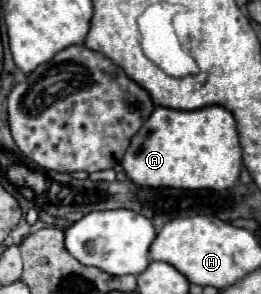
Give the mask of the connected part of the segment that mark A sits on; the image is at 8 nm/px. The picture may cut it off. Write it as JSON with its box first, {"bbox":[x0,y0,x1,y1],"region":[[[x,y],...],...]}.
{"bbox":[121,106,243,188],"region":[[[207,106],[193,112],[155,108],[131,140],[121,166],[129,180],[143,188],[233,188],[243,166],[243,148],[237,136],[237,122],[223,106]]]}

